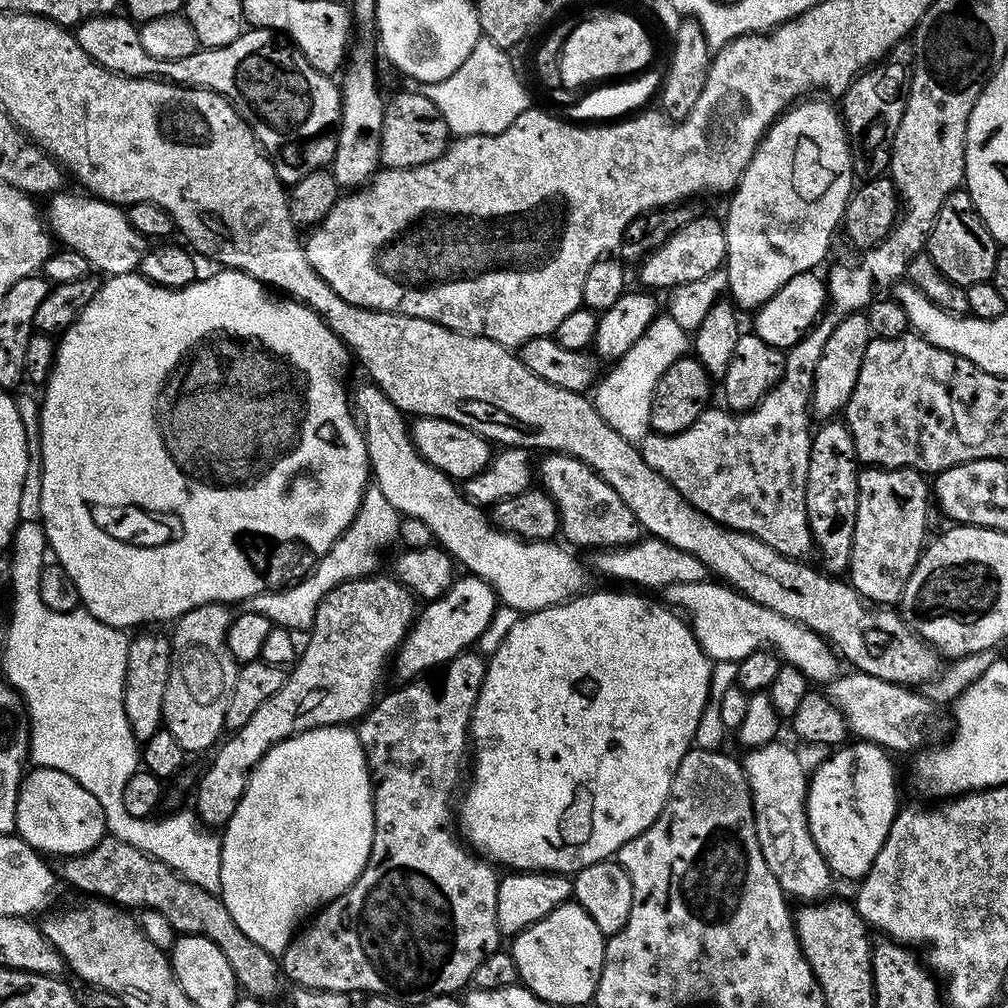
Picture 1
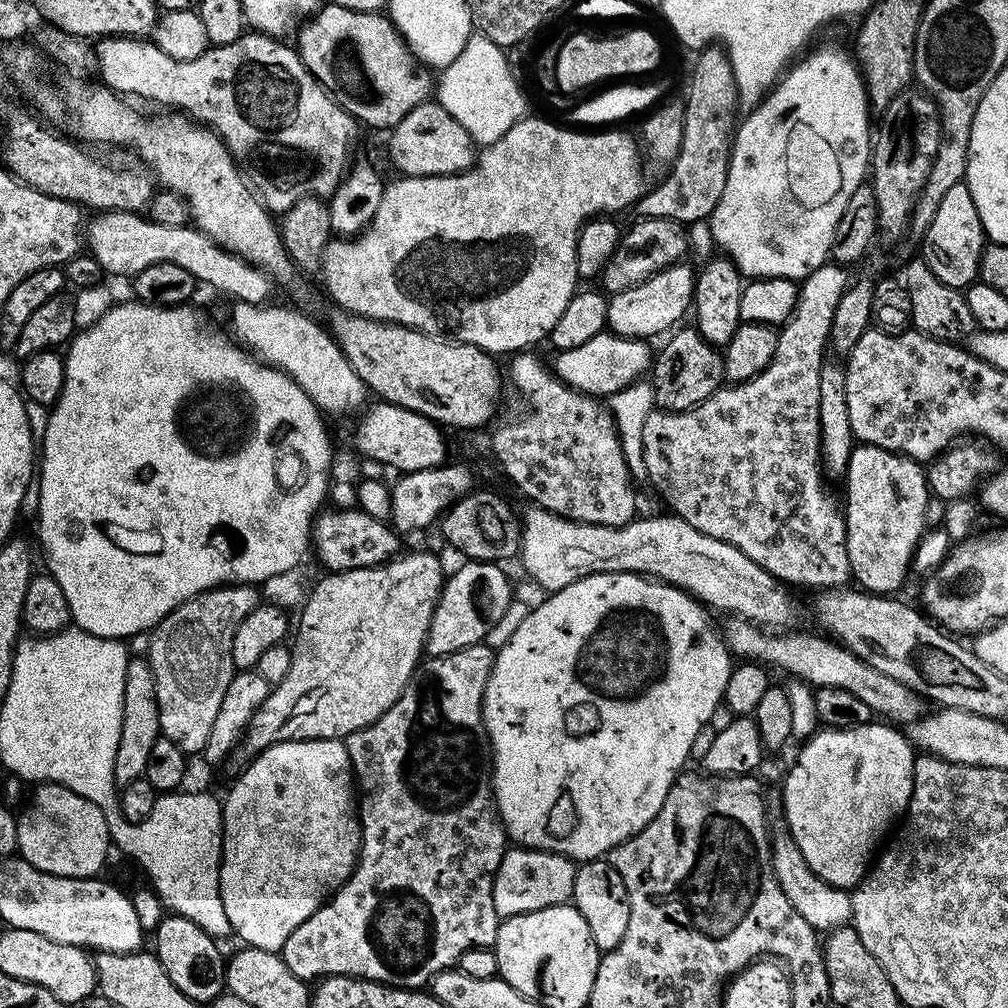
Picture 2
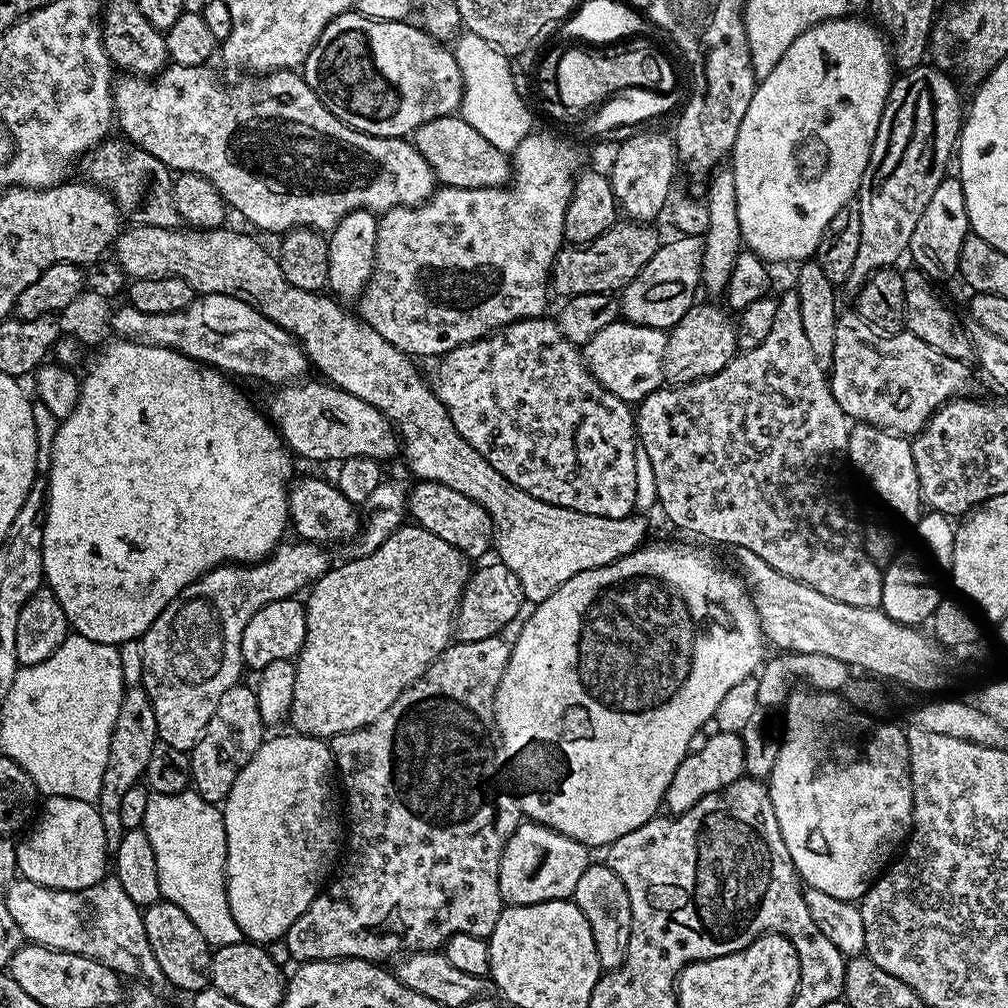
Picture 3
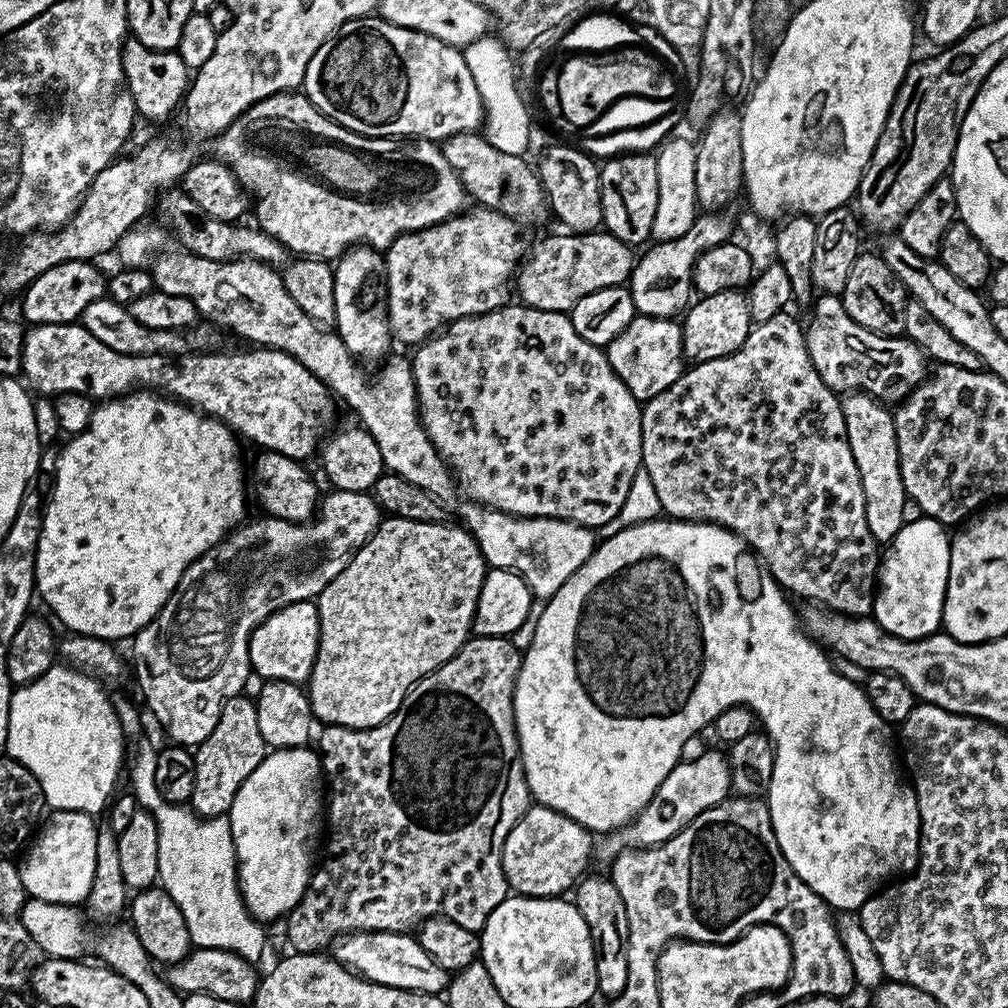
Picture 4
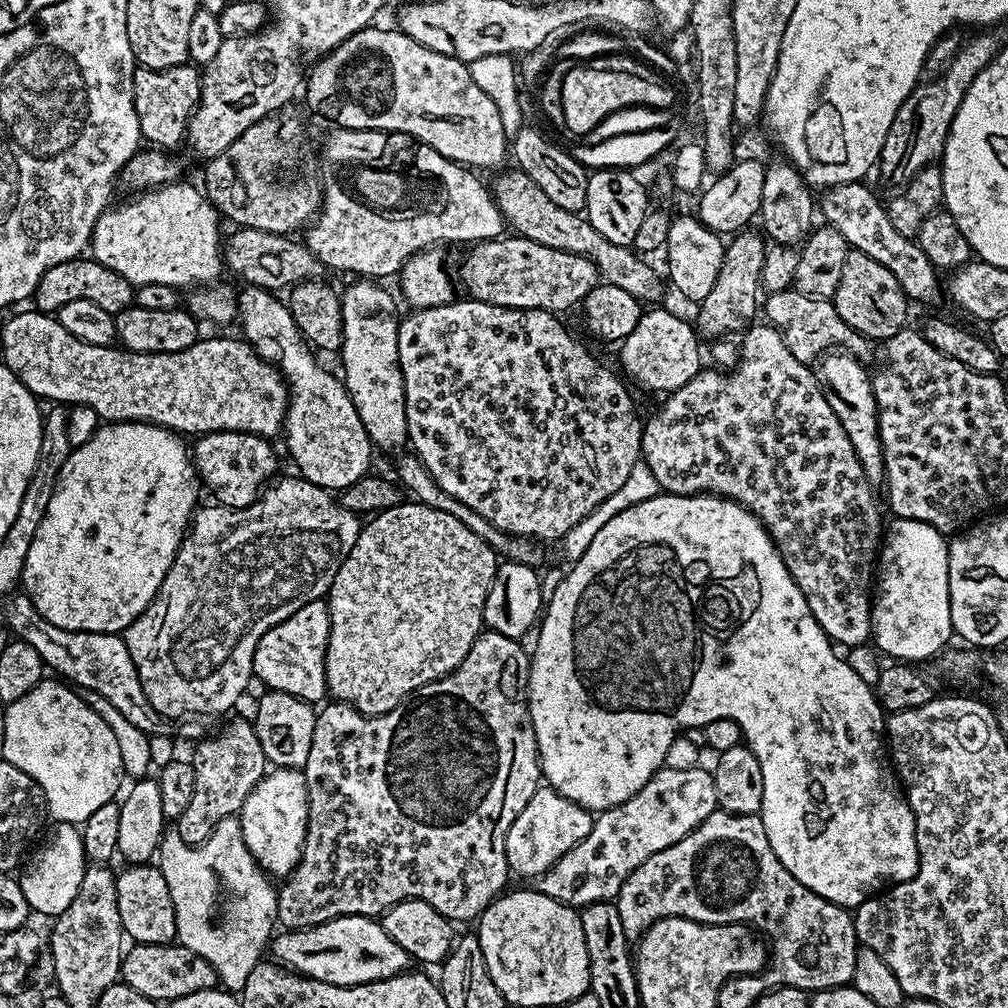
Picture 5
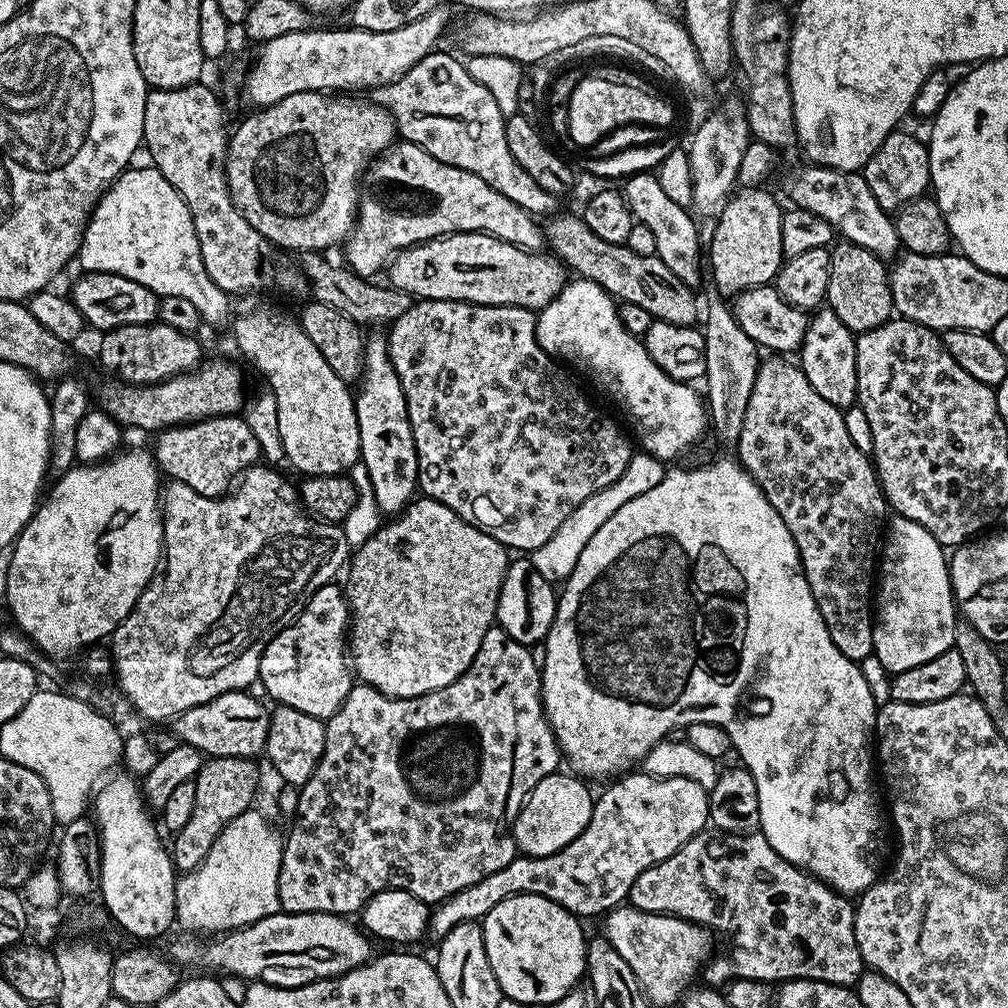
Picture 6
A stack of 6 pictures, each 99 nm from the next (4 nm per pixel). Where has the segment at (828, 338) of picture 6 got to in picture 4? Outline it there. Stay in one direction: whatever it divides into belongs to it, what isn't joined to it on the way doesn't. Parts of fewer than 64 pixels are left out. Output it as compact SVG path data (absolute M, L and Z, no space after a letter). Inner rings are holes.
M849 391L841 399L842 418L846 422L846 438L850 442L850 454L854 454L854 462L858 466L858 474L862 478L862 494L866 498L866 526L870 526L870 534L878 542L892 540L898 530L906 523L904 504L909 498L902 486L902 470L898 458L898 438L896 437L896 418L891 411L887 412L885 405L874 396L865 392Z

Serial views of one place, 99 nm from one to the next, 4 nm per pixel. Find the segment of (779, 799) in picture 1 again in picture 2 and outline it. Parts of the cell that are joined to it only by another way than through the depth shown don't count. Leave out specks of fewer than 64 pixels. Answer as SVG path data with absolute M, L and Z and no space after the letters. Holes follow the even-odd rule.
M773 825L770 830L772 842L772 869L782 886L782 894L790 898L790 906L810 922L810 926L815 928L817 933L827 934L833 928L845 927L852 918L852 898L843 888L836 888L833 884L828 884L810 866L806 866L806 858L802 858L802 850L794 842L794 838L789 834L787 825Z

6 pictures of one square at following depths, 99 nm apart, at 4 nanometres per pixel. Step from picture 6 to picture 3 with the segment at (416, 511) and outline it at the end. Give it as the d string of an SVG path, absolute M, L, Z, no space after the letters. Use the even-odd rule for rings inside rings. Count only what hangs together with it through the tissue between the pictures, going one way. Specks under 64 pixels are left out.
M411 522L405 523L394 534L390 534L390 538L386 542L382 542L382 546L378 546L378 550L351 559L345 564L338 565L337 568L336 565L329 567L328 571L311 585L310 591L307 593L307 595L309 594L308 600L306 599L304 604L306 638L302 642L299 656L294 660L296 666L294 702L290 713L290 724L296 727L293 729L301 736L331 738L343 732L353 732L364 728L367 724L372 724L378 718L382 718L382 714L386 714L386 710L390 710L390 706L394 706L396 699L404 693L404 689L413 684L444 653L444 649L453 639L456 607L460 604L460 595L464 592L464 586L470 575L466 558L459 550L450 546L450 542L442 542L442 538L430 534L430 530L418 528Z

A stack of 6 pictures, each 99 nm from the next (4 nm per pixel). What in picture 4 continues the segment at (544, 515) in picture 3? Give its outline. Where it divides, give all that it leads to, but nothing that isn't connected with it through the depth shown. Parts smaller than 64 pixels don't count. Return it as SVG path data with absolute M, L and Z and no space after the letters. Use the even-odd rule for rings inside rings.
M187 250L180 252L165 251L155 257L151 265L152 283L155 291L166 294L178 294L190 298L194 302L197 313L205 321L215 322L221 329L229 328L237 332L244 340L252 340L253 345L266 348L277 348L279 352L285 352L293 356L314 378L318 378L332 393L337 401L345 400L352 407L352 412L357 416L363 429L371 434L382 452L382 462L385 469L406 478L406 482L414 482L414 486L422 486L426 494L430 494L440 504L441 509L453 512L455 519L463 527L471 532L476 540L476 545L482 550L484 562L488 568L505 568L511 572L517 572L526 582L526 586L538 600L547 601L553 596L592 556L598 543L598 536L593 529L583 528L569 520L558 518L542 518L541 516L511 516L505 512L499 512L497 508L486 508L477 504L475 500L462 498L458 491L458 485L452 475L452 469L445 464L440 457L440 452L434 446L434 442L426 434L424 423L420 421L420 404L416 401L416 383L412 373L412 361L407 355L385 359L379 365L376 380L368 380L355 356L346 350L346 342L331 327L319 324L311 320L302 310L298 310L298 302L286 294L283 275L275 267L263 264L257 260L211 260L196 256Z

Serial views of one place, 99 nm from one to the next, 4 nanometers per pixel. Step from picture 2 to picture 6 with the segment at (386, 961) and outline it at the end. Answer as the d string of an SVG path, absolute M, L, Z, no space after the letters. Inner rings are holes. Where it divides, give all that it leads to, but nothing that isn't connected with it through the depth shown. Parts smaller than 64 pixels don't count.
M493 626L490 630L486 630L486 638L482 638L482 646L478 646L478 654L474 654L474 662L470 662L468 669L454 683L450 686L442 686L442 690L434 690L414 698L396 698L395 696L382 694L377 688L372 688L363 682L353 683L352 689L346 694L346 698L342 702L342 706L324 725L326 742L322 750L322 758L318 762L314 774L310 774L308 781L299 789L296 797L296 810L291 817L291 820L293 819L292 829L289 830L288 836L286 832L286 835L283 837L284 853L282 854L282 866L278 870L278 902L280 903L280 911L321 912L322 914L334 914L335 916L348 918L353 914L359 913L364 903L371 896L387 888L401 888L410 894L414 894L419 900L423 900L425 904L435 906L442 903L446 898L458 894L458 890L466 890L466 886L474 886L478 882L482 882L482 878L502 870L502 866L510 866L510 862L516 859L518 855L516 840L512 837L512 823L516 820L516 815L520 813L521 806L523 806L528 795L534 790L534 786L538 786L538 782L542 782L542 778L546 778L550 773L557 771L562 764L560 745L556 743L556 735L552 733L548 715L544 713L544 701L540 699L540 668L538 667L538 660L537 657L535 660L528 652L531 652L529 645L519 644L518 641L510 638L510 634L506 634L499 626Z

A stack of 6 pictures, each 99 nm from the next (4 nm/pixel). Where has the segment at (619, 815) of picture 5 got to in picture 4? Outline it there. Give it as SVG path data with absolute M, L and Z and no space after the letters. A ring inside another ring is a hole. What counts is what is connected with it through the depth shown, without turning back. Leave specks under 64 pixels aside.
M705 750L702 758L693 760L681 759L680 763L666 774L666 782L658 786L654 798L646 805L635 821L615 832L607 833L604 840L595 845L594 856L598 861L611 862L621 852L630 848L652 848L655 844L666 842L674 838L702 810L710 810L710 806L718 806L718 802L729 799L731 784L731 770L728 767L728 757L720 750Z

